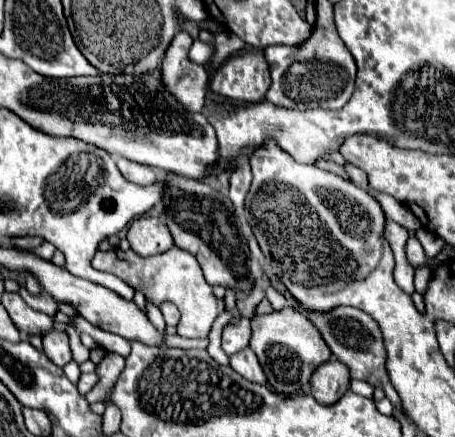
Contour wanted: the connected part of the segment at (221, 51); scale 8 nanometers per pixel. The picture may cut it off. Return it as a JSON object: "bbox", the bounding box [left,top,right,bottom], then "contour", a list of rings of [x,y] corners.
{"bbox":[199,31,245,69],"contour":[[[201,31],[201,33],[199,33],[199,39],[201,39],[203,43],[213,45],[213,49],[215,49],[215,53],[213,53],[211,59],[209,59],[209,65],[211,65],[213,69],[219,69],[231,53],[235,53],[235,51],[239,51],[239,49],[245,47],[245,43],[243,43],[237,35],[225,33],[225,31],[223,31],[223,33],[217,33],[217,35],[211,35],[211,33],[207,33],[207,31]]]}

